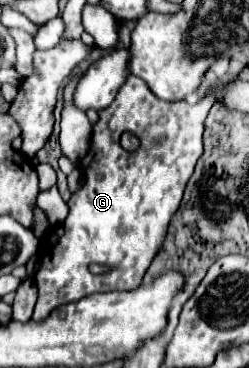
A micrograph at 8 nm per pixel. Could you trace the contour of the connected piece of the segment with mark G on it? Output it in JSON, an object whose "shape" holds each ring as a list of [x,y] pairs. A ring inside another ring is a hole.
{"shape":[[[129,76],[115,100],[99,112],[97,124],[93,124],[91,144],[85,158],[79,160],[79,168],[85,174],[83,184],[69,198],[69,214],[67,218],[53,230],[49,242],[41,242],[41,268],[35,274],[35,284],[39,288],[39,298],[35,304],[33,320],[45,320],[53,308],[63,302],[77,302],[93,292],[109,292],[109,290],[133,290],[141,286],[143,276],[159,250],[163,236],[167,234],[167,226],[171,216],[177,212],[177,206],[183,198],[183,190],[187,180],[193,174],[193,168],[203,154],[203,122],[207,112],[215,104],[213,98],[203,98],[197,104],[189,104],[185,100],[165,102],[151,94],[145,82],[137,76]],[[131,130],[139,138],[139,150],[127,152],[119,144],[121,132]],[[91,264],[107,264],[111,268],[109,274],[95,276],[89,272]]]}

